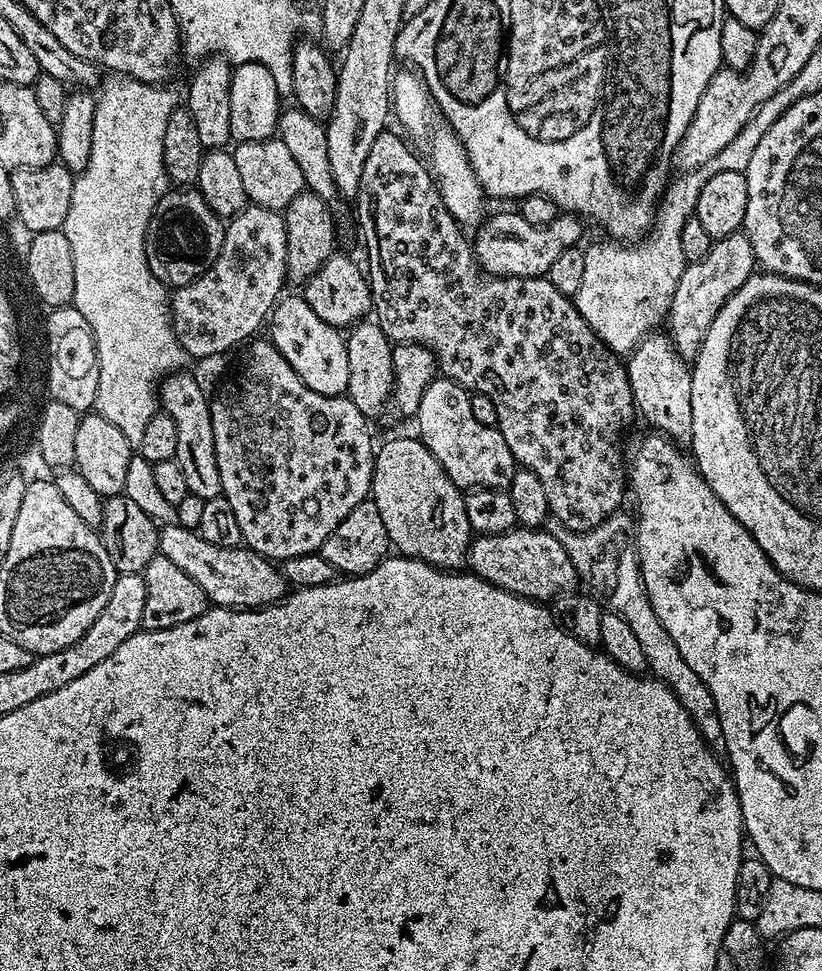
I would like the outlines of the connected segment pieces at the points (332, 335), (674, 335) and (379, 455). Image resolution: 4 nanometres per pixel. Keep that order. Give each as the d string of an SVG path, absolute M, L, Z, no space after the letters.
M284 294L277 299L266 324L266 336L273 346L294 366L294 374L323 396L342 396L348 391L350 382L350 362L346 362L346 340L341 329L330 326L310 310L303 295L288 296Z
M742 230L717 239L702 259L693 260L687 265L674 290L673 302L666 317L666 335L679 356L696 356L720 307L753 276L756 267L754 246L750 246L750 238Z
M396 436L393 440L386 441L381 448L379 445L375 449L374 455L376 461L372 471L370 499L377 504L378 511L382 514L391 547L401 556L411 556L413 560L433 564L435 568L463 569L474 533L470 526L470 518L466 518L464 492L448 477L438 458L434 458L434 454L424 445L423 440L411 440L408 436Z

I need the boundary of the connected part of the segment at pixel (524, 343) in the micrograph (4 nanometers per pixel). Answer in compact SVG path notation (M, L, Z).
M483 271L476 276L476 308L468 312L424 312L424 324L420 324L420 316L416 316L416 336L411 343L422 344L435 354L439 371L449 380L467 388L469 393L481 392L490 403L496 407L495 423L500 429L502 438L506 438L506 446L510 446L510 454L521 468L529 468L546 489L548 510L553 517L564 523L563 527L570 532L585 532L588 528L598 526L613 512L621 507L620 503L626 500L626 472L620 469L620 452L616 449L616 435L624 428L624 423L634 416L632 391L628 381L627 367L621 357L605 347L599 337L593 332L585 318L578 312L573 301L564 296L544 276L493 276Z

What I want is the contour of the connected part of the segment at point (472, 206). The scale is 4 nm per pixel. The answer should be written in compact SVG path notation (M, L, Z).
M404 66L404 69L400 73L398 72L390 80L391 111L400 119L407 139L422 153L446 210L450 210L450 214L456 219L457 224L467 226L467 224L473 223L472 225L475 225L481 219L480 207L483 206L484 200L486 201L486 193L470 166L470 158L466 154L462 142L456 137L456 132L448 123L448 119L440 115L436 99L430 94L424 77L420 75L419 71Z

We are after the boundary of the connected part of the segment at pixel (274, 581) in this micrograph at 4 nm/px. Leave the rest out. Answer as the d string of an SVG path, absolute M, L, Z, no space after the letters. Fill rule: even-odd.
M210 542L200 544L200 580L198 586L213 605L222 608L262 608L284 599L290 585L283 571L273 561L258 555L247 546L223 548Z

